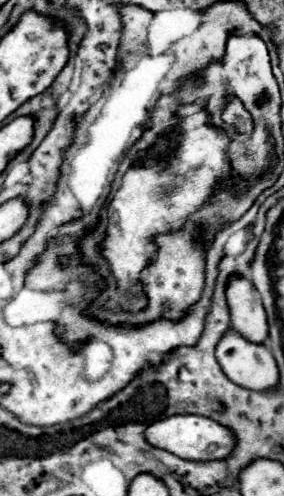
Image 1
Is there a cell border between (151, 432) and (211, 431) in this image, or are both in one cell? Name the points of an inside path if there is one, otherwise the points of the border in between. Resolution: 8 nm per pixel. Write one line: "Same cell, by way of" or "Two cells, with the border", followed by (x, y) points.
Same cell, by way of (193, 432)

